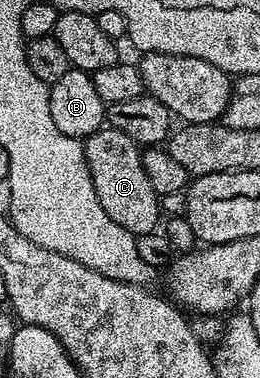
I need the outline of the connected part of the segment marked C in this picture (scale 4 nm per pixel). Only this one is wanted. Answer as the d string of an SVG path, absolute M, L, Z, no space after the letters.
M106 124L90 138L84 139L83 145L91 180L95 184L95 196L99 196L103 212L107 212L119 228L127 228L127 232L135 236L154 233L158 229L163 202L143 168L143 150L139 143L131 140L127 132L119 132L114 126Z

